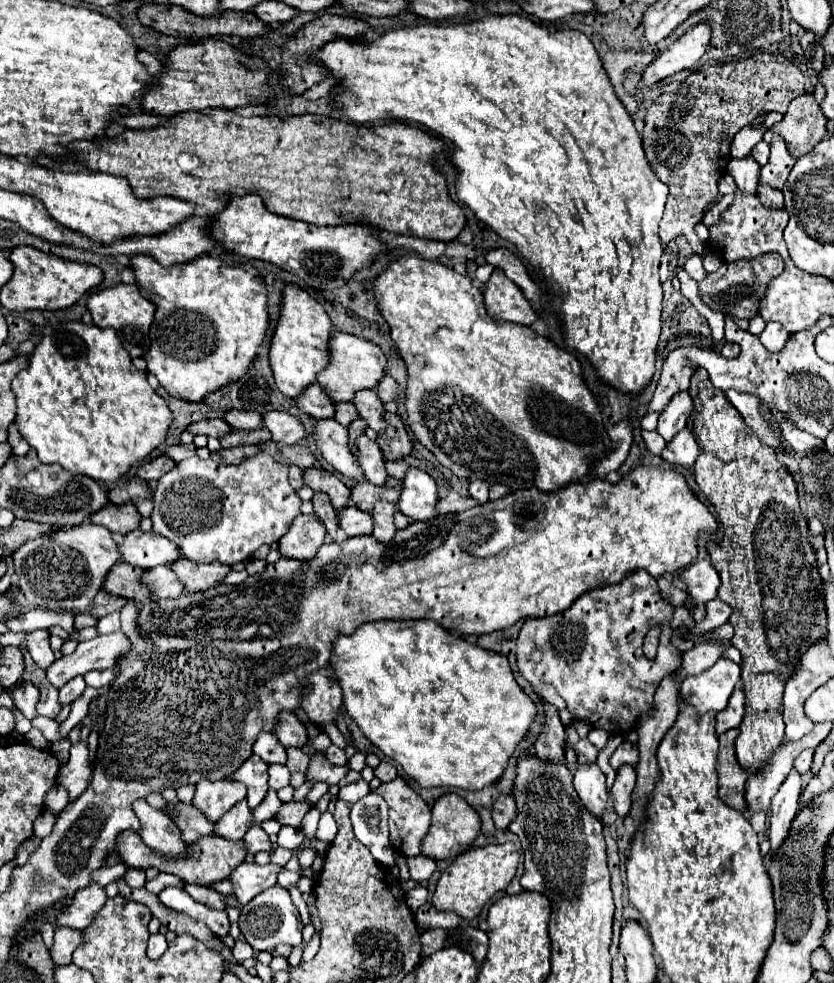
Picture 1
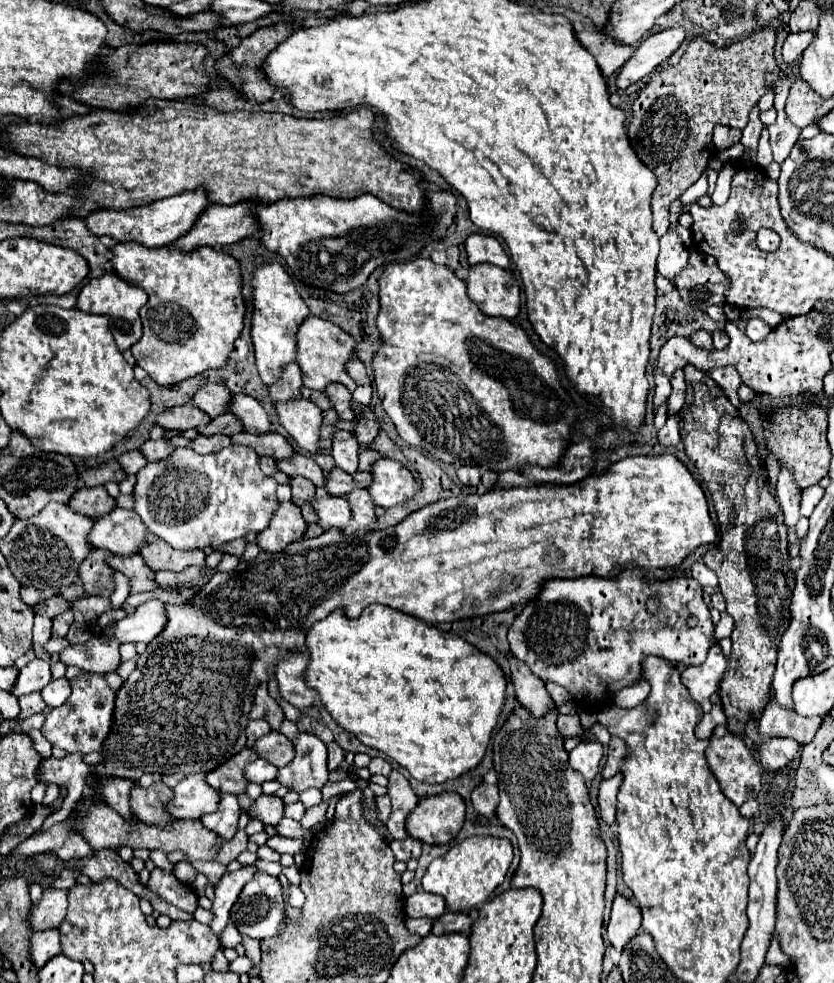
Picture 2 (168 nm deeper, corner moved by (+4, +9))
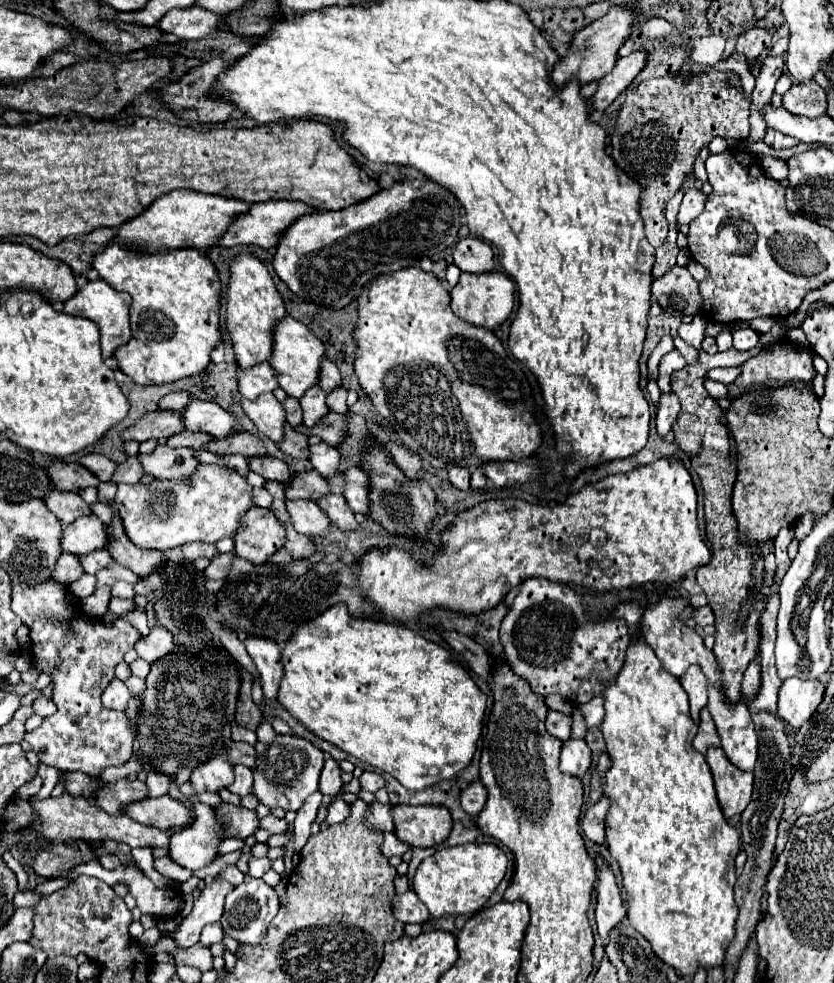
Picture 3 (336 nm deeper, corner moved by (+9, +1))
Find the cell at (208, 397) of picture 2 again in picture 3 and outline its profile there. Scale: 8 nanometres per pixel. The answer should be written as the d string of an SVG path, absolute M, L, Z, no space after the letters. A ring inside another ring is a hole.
M172 391L164 399L158 401L158 409L174 409L182 411L190 403L190 395L186 391Z

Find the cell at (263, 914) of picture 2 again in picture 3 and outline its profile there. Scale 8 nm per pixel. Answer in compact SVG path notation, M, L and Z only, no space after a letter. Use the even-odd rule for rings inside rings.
M246 877L230 895L226 895L226 907L220 923L224 927L224 933L236 939L238 943L258 945L264 939L268 923L277 915L279 908L279 897L270 885L266 885L262 879Z

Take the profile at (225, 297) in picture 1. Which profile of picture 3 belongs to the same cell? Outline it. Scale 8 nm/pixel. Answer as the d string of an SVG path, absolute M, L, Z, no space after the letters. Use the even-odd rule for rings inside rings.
M112 241L104 251L96 253L92 267L98 271L100 279L110 283L118 291L126 291L132 297L130 305L130 329L132 339L114 351L118 369L128 375L138 385L158 385L178 381L182 377L200 375L210 363L210 351L222 339L220 335L220 279L216 267L202 257L198 249L174 249L174 251L130 251L124 245Z

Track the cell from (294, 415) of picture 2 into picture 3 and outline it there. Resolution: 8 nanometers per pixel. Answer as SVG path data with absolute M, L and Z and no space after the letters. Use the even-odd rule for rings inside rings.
M262 393L262 397L254 401L242 399L240 405L244 413L254 421L260 433L264 433L274 443L282 441L282 435L284 435L282 427L286 421L286 413L284 413L282 403L272 393Z

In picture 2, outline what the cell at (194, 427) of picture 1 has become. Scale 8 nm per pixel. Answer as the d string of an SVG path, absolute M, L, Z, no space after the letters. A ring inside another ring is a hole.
M181 405L181 407L169 409L163 415L159 415L157 417L157 423L163 425L163 427L167 427L167 429L185 431L185 429L209 425L211 423L211 417L205 411L197 409L195 405Z

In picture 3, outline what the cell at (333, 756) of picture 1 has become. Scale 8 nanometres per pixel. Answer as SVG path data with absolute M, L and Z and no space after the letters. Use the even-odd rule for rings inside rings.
M328 759L324 763L324 769L322 769L322 775L320 775L320 793L322 795L336 795L342 787L342 779L340 779L340 767L334 759Z

